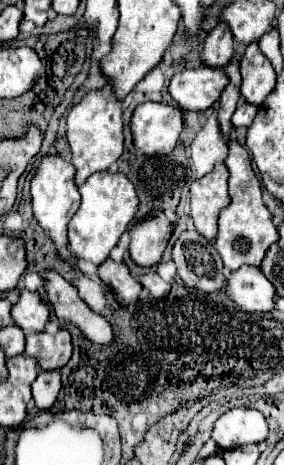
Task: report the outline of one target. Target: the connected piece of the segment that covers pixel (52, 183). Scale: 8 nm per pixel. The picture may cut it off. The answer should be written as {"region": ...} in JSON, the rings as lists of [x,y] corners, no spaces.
{"region":[[[50,154],[50,156],[42,158],[42,162],[30,182],[34,216],[40,222],[40,226],[44,230],[48,230],[54,244],[60,248],[60,256],[64,260],[68,260],[70,264],[76,264],[76,260],[66,254],[67,226],[75,214],[76,208],[80,206],[80,194],[78,194],[78,186],[74,184],[74,174],[76,174],[76,168],[72,162],[68,162],[62,154]]]}

